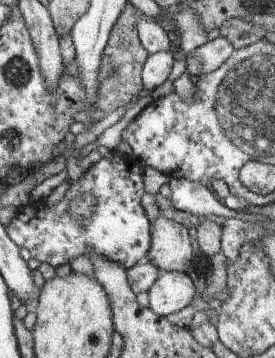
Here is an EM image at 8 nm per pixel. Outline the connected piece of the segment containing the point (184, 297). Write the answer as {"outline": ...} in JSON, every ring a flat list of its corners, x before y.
{"outline":[[162,271,158,281,147,291,148,308,155,311,155,315,166,317,191,304,195,292,195,285,186,273]]}

